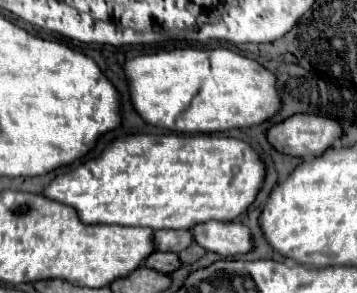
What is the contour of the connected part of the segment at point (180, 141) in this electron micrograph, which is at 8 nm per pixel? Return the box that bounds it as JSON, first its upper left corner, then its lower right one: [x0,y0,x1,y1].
[42,134,264,230]

